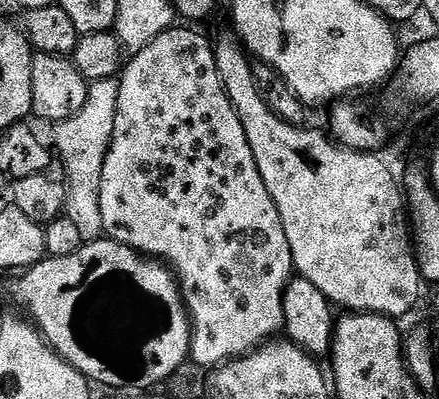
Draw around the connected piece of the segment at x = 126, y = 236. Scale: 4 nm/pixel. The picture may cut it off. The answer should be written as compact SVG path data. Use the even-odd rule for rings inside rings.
M167 27L164 32L155 38L158 42L158 62L154 62L154 50L148 46L133 55L134 66L127 65L119 79L120 88L118 106L116 110L114 132L102 170L99 186L99 210L103 233L111 240L126 245L139 253L158 259L177 270L179 289L182 294L186 311L190 314L192 335L190 338L190 354L193 363L198 363L202 370L210 370L210 360L216 362L216 356L231 354L230 348L244 348L253 346L256 336L262 336L269 341L275 334L283 331L286 319L284 318L284 298L286 285L292 279L294 259L292 250L288 246L288 238L284 234L284 226L280 222L280 214L276 210L276 202L272 202L272 194L267 190L264 180L256 166L255 154L251 143L244 133L243 123L236 114L235 107L227 96L227 85L221 80L217 62L215 62L215 47L213 43L196 42L196 34L190 28ZM136 192L158 192L158 228L140 224L136 216Z

